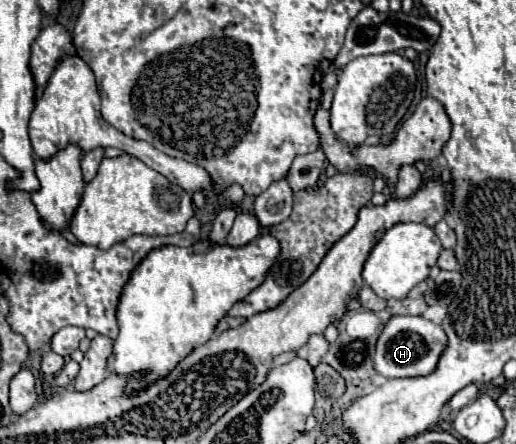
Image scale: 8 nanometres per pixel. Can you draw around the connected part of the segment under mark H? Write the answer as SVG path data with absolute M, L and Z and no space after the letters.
M392 316L378 342L376 342L376 356L374 356L374 370L386 378L406 378L406 376L426 376L430 374L442 350L446 348L446 334L442 326L426 320L422 316Z

